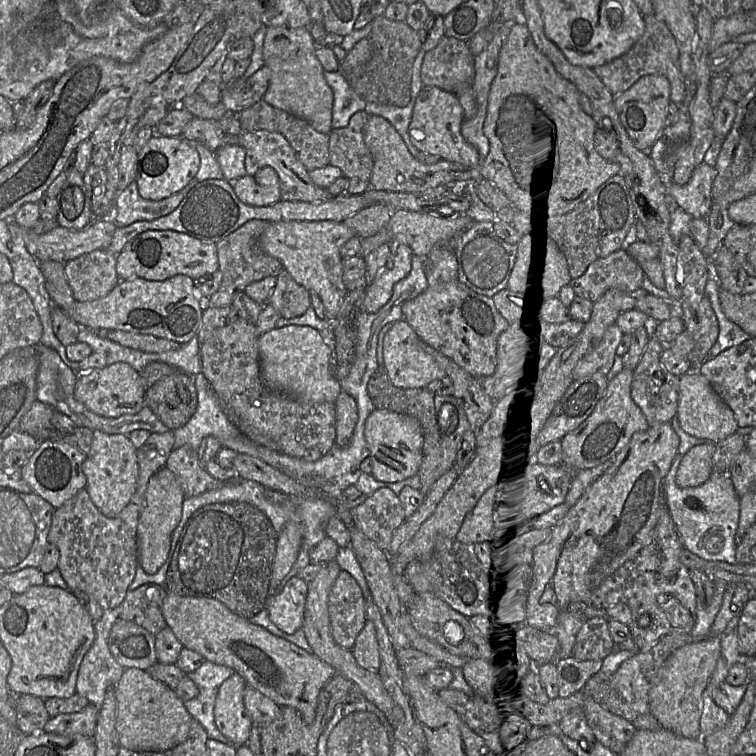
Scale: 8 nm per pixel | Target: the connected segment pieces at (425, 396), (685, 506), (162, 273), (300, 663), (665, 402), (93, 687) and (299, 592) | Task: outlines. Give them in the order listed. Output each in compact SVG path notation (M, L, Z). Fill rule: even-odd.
M378 366L367 383L367 393L375 409L388 410L412 416L418 420L422 430L422 461L418 471L420 490L429 488L453 467L464 433L472 426L469 423L463 403L453 395L437 395L427 388L399 388L394 386L384 367Z
M677 466L671 468L663 479L663 491L666 506L681 537L683 547L693 554L708 561L721 561L737 564L736 532L740 517L740 499L735 491L729 472L712 471L709 478L697 487L678 487L675 478ZM712 534L723 538L723 548L716 554L709 553L704 542Z
M149 230L129 241L117 254L116 271L121 281L142 278L164 281L183 274L193 280L219 269L216 243L203 242L174 230Z
M167 592L162 611L166 625L172 629L184 647L199 652L206 660L231 667L245 679L248 685L271 698L279 706L294 707L305 723L310 724L314 721L319 692L337 673L330 664L312 651L300 648L285 638L272 634L266 628L235 614L215 598L182 596Z
M652 334L640 362L634 369L631 397L642 410L649 425L671 422L677 414L680 377L667 371L660 363L660 357L666 347Z
M120 607L104 610L102 617L94 623L95 639L80 664L77 681L76 694L88 699L90 704L100 708L108 688L114 687L121 679L125 668L113 657L109 650L108 638L114 623L120 616Z
M295 575L286 582L280 593L269 595L265 608L278 628L294 633L302 627L307 591L308 582Z

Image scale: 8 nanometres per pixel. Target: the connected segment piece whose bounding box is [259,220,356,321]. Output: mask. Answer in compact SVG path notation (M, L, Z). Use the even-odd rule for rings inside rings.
M279 221L268 224L259 238L259 245L266 254L278 259L298 284L320 297L325 318L333 321L347 293L342 280L343 257L340 249L353 236L356 236L355 232L343 222Z

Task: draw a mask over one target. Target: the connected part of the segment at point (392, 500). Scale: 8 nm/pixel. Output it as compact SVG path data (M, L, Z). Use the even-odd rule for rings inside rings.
M388 487L378 488L350 510L353 524L387 552L392 535L405 518L398 495Z

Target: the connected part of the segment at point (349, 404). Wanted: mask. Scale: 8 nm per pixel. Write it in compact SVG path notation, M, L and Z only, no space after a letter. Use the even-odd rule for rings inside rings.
M341 391L335 405L335 444L346 447L352 438L358 420L357 405L352 396Z

